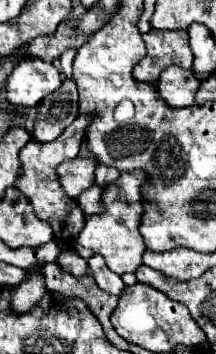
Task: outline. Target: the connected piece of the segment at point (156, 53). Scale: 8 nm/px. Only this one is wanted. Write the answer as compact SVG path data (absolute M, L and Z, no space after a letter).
M150 30L142 34L146 42L146 56L134 66L134 78L138 82L156 82L160 72L168 66L192 68L194 54L188 44L188 32Z

